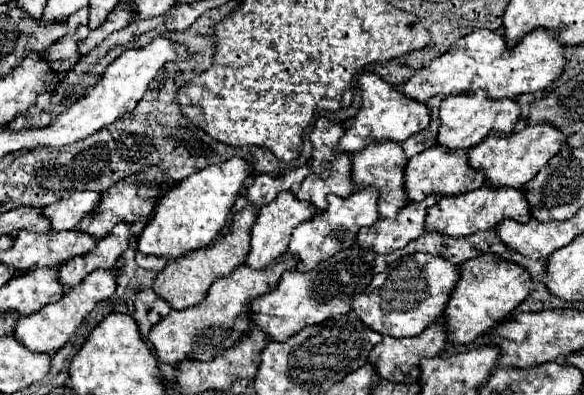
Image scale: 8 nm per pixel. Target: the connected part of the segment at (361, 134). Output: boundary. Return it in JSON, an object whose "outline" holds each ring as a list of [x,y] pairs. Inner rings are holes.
{"outline":[[[365,72],[359,78],[359,88],[361,88],[361,110],[357,116],[351,120],[349,128],[345,130],[345,136],[339,140],[337,150],[355,154],[361,148],[365,148],[371,142],[405,142],[409,136],[425,130],[431,122],[431,110],[427,108],[425,102],[405,98],[393,84],[381,80],[375,72]]]}

